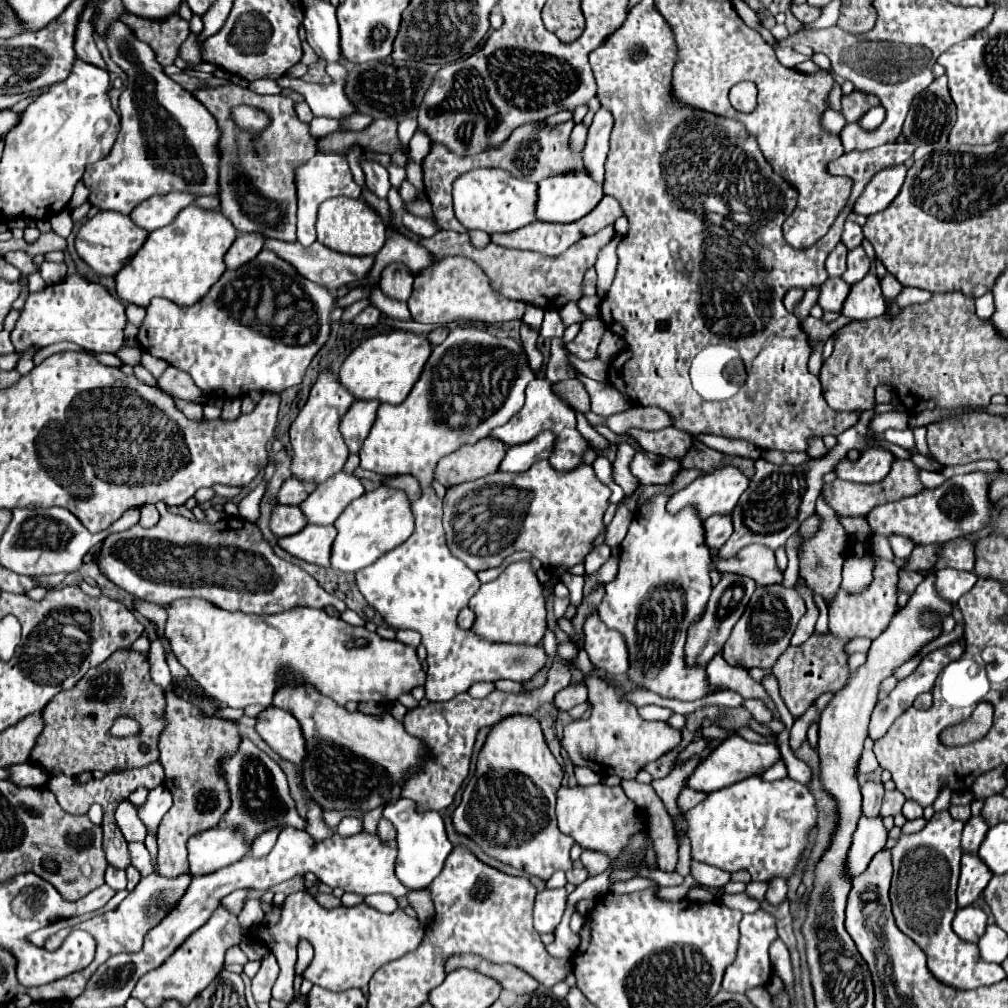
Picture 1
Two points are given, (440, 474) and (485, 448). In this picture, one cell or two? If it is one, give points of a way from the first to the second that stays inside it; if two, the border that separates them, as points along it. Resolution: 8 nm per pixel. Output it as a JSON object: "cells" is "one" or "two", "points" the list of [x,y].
{"cells":"one","points":[[444,469]]}

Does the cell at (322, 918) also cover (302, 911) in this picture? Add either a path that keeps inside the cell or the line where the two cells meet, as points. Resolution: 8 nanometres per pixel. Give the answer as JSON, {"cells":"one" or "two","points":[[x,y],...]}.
{"cells":"one","points":[[314,917]]}

